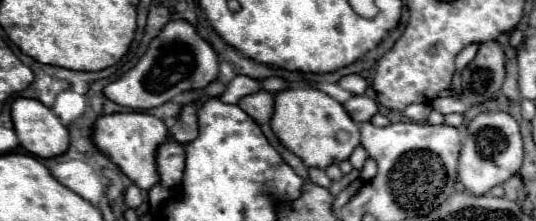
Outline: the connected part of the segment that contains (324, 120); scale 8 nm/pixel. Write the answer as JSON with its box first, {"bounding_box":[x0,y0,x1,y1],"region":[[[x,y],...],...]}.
{"bounding_box":[271,90,361,168],"region":[[[281,90],[275,96],[271,130],[279,142],[303,160],[307,168],[325,168],[343,162],[361,144],[359,126],[349,118],[345,108],[319,90]]]}

